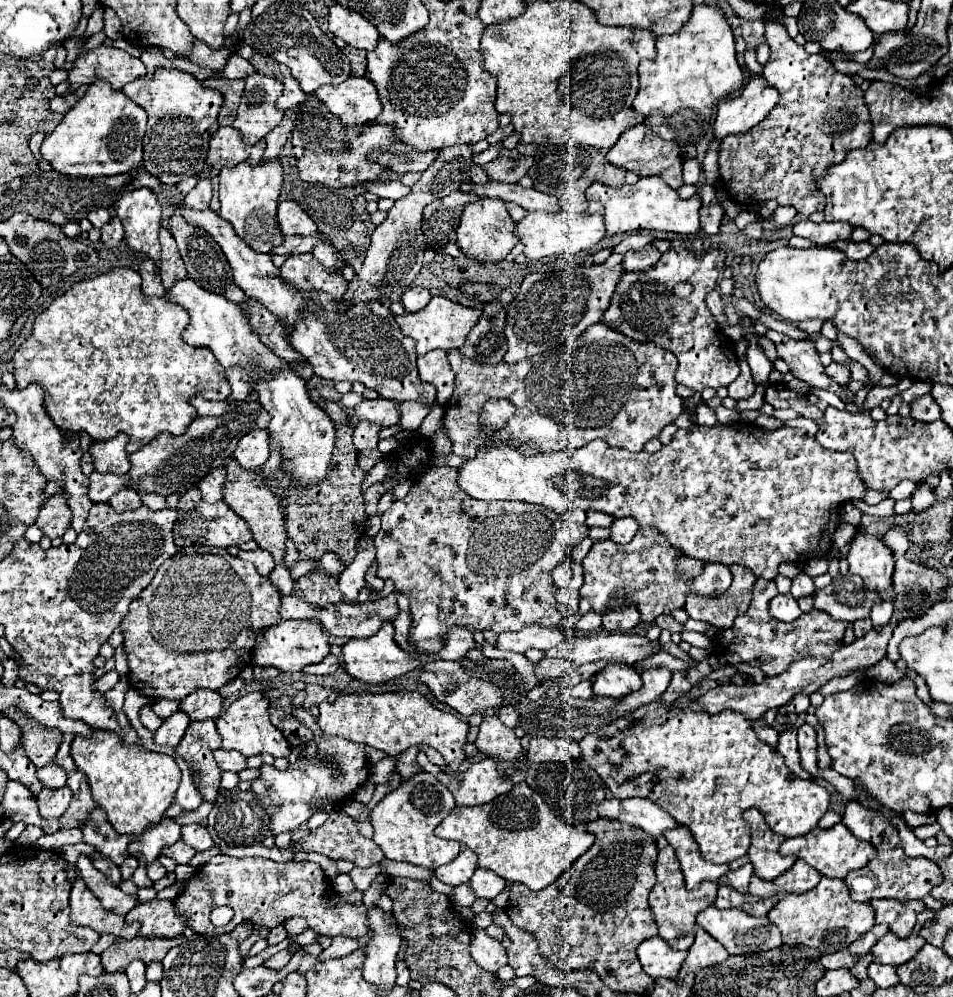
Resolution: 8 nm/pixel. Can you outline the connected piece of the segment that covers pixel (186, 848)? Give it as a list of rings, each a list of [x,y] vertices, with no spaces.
[[[176,841],[174,845],[166,845],[166,847],[162,849],[162,853],[164,853],[166,857],[174,859],[176,863],[188,863],[188,861],[196,855],[196,849],[190,847],[190,845],[186,845],[184,841]]]

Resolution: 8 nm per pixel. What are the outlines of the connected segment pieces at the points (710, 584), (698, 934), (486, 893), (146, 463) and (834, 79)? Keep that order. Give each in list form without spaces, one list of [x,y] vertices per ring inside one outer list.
[[[640,527],[638,535],[628,543],[620,545],[614,541],[596,541],[582,561],[584,565],[584,585],[580,587],[580,597],[586,597],[594,611],[604,613],[608,599],[624,589],[628,599],[638,603],[640,617],[644,623],[652,623],[658,615],[670,613],[672,609],[684,607],[684,599],[688,593],[700,595],[722,595],[732,583],[732,573],[728,565],[722,563],[706,563],[704,571],[692,581],[684,581],[676,571],[678,551],[662,539],[664,535],[656,527]]]
[[[694,925],[694,945],[688,949],[688,957],[684,961],[684,967],[678,975],[682,981],[688,971],[700,971],[704,967],[722,963],[728,957],[728,951],[718,943],[714,937],[710,937],[702,927]]]
[[[476,869],[468,885],[476,893],[476,897],[494,899],[506,887],[506,881],[488,869]]]
[[[234,403],[234,411],[220,415],[220,417],[196,417],[190,427],[178,435],[172,437],[168,433],[160,433],[154,441],[138,449],[136,453],[128,455],[130,459],[130,481],[126,483],[136,493],[158,493],[158,495],[184,495],[188,489],[196,487],[210,471],[216,467],[226,467],[230,461],[240,437],[250,431],[252,427],[266,429],[270,421],[270,415],[264,411],[264,407],[254,403]]]
[[[766,23],[766,41],[770,45],[770,59],[764,65],[764,79],[780,91],[780,101],[774,111],[762,119],[756,127],[742,135],[728,135],[720,147],[720,175],[730,197],[744,205],[756,207],[768,199],[774,199],[778,205],[792,205],[804,217],[814,211],[824,211],[826,197],[814,183],[814,177],[826,173],[830,165],[842,163],[852,149],[864,149],[872,141],[872,119],[864,101],[864,93],[854,79],[846,73],[840,73],[832,63],[822,55],[808,55],[802,45],[788,37],[786,29],[780,23]]]

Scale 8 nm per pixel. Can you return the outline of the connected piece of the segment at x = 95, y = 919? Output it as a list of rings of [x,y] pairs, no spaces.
[[[78,875],[70,893],[70,919],[74,925],[84,925],[84,927],[92,927],[98,933],[112,933],[116,937],[122,935],[122,929],[130,927],[124,917],[114,915],[110,911],[106,911],[100,901],[96,899],[96,895],[86,887],[86,883],[82,881],[82,877]]]

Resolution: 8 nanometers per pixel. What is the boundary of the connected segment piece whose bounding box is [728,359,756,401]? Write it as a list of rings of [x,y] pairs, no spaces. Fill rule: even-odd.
[[[742,359],[740,361],[740,375],[738,375],[738,379],[734,379],[732,385],[728,385],[728,397],[736,399],[736,401],[738,399],[748,399],[754,391],[756,391],[756,387],[754,387],[754,381],[752,381],[752,375],[750,375],[750,367]]]

